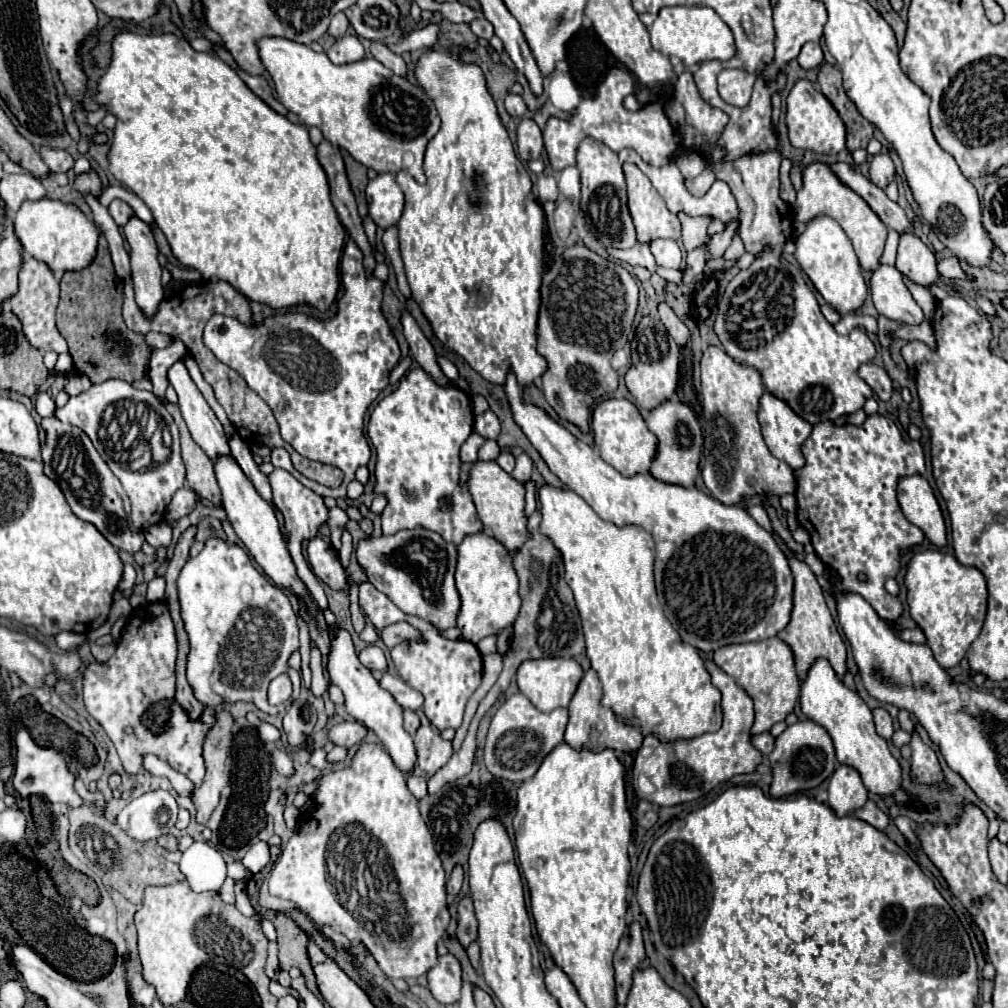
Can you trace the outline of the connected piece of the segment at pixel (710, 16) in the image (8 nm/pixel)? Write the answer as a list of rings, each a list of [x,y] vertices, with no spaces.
[[[671,6],[659,10],[649,28],[651,44],[665,56],[677,56],[685,66],[695,66],[707,60],[729,60],[735,54],[735,42],[729,26],[707,6]]]

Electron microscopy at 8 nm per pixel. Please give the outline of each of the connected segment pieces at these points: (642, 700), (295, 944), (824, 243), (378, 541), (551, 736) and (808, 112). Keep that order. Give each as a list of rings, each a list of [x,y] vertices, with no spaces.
[[[543,484],[537,488],[537,502],[543,516],[541,532],[553,542],[555,548],[559,548],[563,556],[565,582],[573,590],[581,616],[587,658],[591,660],[591,668],[597,670],[603,684],[603,706],[611,708],[629,724],[637,722],[643,734],[655,734],[663,742],[717,732],[723,718],[719,706],[721,694],[711,684],[711,676],[705,670],[703,658],[691,644],[681,640],[677,630],[663,614],[663,606],[657,600],[653,582],[655,544],[651,534],[635,524],[615,526],[613,522],[601,520],[595,510],[569,488]]]
[[[267,916],[275,930],[277,930],[277,944],[279,944],[279,964],[281,970],[289,970],[297,966],[301,974],[305,976],[305,982],[309,990],[319,996],[317,984],[315,984],[315,974],[311,970],[311,962],[307,956],[307,934],[291,920],[285,916]]]
[[[817,216],[817,218],[807,222],[805,232],[799,234],[795,240],[793,256],[799,262],[799,266],[803,268],[803,272],[811,278],[817,292],[837,312],[841,312],[841,314],[853,312],[865,302],[869,288],[861,276],[859,260],[853,252],[851,240],[845,236],[843,228],[831,216]]]
[[[411,528],[399,530],[393,536],[381,534],[377,538],[363,538],[357,542],[355,554],[357,562],[365,570],[367,580],[379,592],[387,594],[391,602],[405,614],[419,616],[439,630],[455,626],[455,618],[461,608],[453,578],[457,566],[455,544],[445,542],[437,532],[425,528]]]
[[[513,694],[511,698],[505,700],[505,704],[495,712],[489,732],[487,732],[487,742],[485,742],[485,756],[483,762],[487,770],[497,776],[505,778],[511,782],[525,782],[529,780],[543,758],[559,744],[563,742],[565,726],[567,726],[567,710],[565,708],[555,708],[553,712],[545,714],[539,712],[527,696],[523,694]]]
[[[799,80],[787,96],[787,118],[785,118],[789,140],[795,148],[811,150],[817,154],[839,154],[845,150],[845,126],[837,110],[825,98],[825,94],[809,80]]]

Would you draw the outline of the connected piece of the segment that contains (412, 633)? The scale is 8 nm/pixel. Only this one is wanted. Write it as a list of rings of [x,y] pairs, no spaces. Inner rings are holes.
[[[397,622],[397,624],[391,624],[387,628],[381,630],[381,638],[385,642],[387,648],[393,648],[397,646],[399,642],[409,642],[409,640],[423,640],[423,636],[419,634],[419,630],[415,630],[411,624],[407,622]]]

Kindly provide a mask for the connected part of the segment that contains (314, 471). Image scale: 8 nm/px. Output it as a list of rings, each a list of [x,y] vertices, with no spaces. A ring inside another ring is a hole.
[[[287,444],[287,452],[291,454],[291,460],[293,460],[293,466],[307,478],[319,482],[319,484],[325,484],[325,486],[339,486],[343,482],[343,472],[335,466],[327,466],[327,464],[321,464],[321,462],[313,462],[309,458],[303,458],[301,454],[297,454],[289,444]]]

